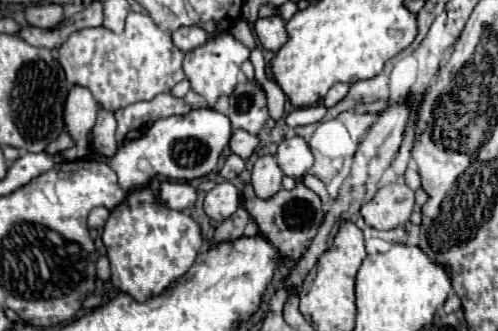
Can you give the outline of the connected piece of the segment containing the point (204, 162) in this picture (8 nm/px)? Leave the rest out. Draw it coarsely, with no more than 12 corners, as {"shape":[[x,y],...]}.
{"shape":[[193,109],[155,121],[115,155],[123,191],[209,175],[229,119]]}

